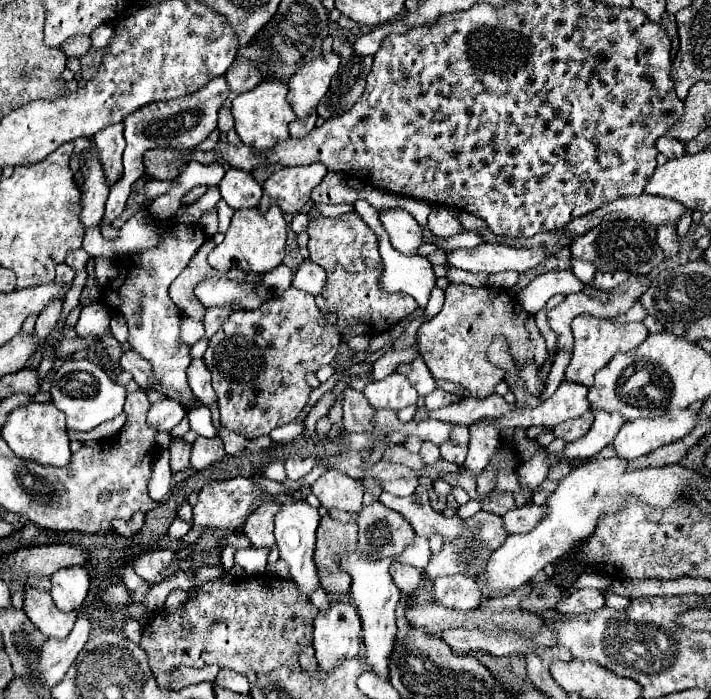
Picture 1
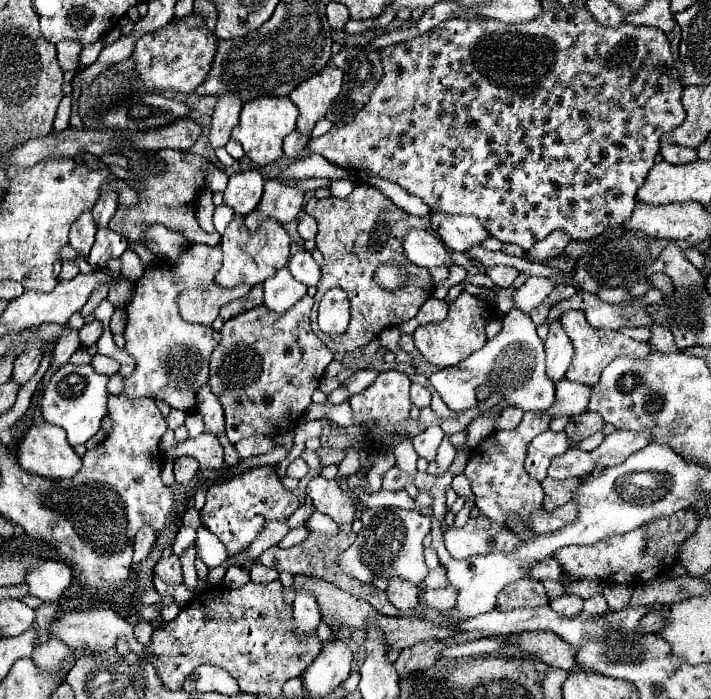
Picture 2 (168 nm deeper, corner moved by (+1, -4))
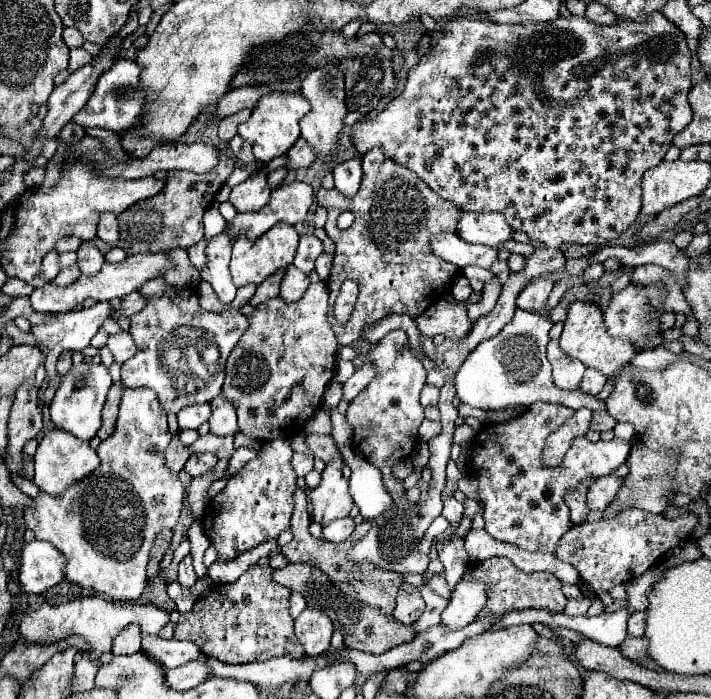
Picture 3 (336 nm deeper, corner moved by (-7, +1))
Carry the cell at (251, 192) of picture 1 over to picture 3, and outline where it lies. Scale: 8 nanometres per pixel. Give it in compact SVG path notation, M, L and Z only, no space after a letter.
M250 175L244 183L236 185L230 193L230 203L238 213L260 211L270 199L270 187L266 185L264 175Z

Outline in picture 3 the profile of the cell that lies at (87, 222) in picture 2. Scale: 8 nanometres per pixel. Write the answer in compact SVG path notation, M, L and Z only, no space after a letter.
M84 241L78 249L78 267L84 275L96 275L100 271L104 263L104 253L100 249L96 249L94 245L90 245L88 241Z

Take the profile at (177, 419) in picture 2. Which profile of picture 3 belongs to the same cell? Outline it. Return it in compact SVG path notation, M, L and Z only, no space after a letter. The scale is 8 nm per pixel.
M210 403L190 405L178 413L178 425L180 425L180 429L198 429L202 423L206 423L210 419L210 415L212 415Z

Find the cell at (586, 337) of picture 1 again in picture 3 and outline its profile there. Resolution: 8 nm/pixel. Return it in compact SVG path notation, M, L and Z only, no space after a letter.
M574 301L568 307L568 317L564 321L564 329L560 335L560 349L570 357L580 359L586 367L596 367L606 377L628 365L628 361L636 355L636 349L632 345L624 343L622 339L612 339L610 335L606 335L600 307L596 303L584 301Z

